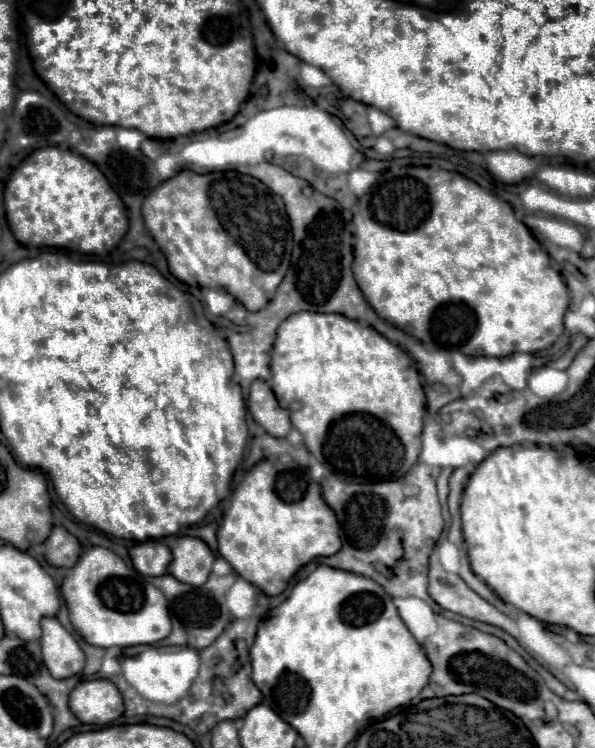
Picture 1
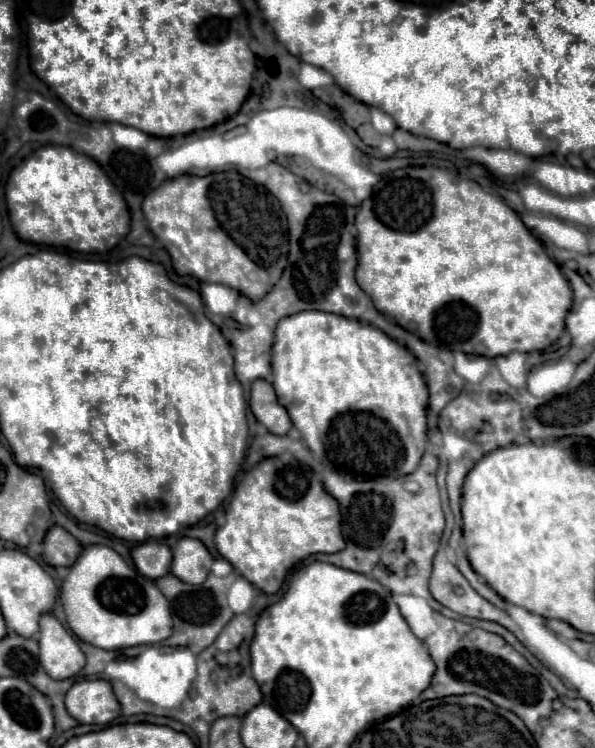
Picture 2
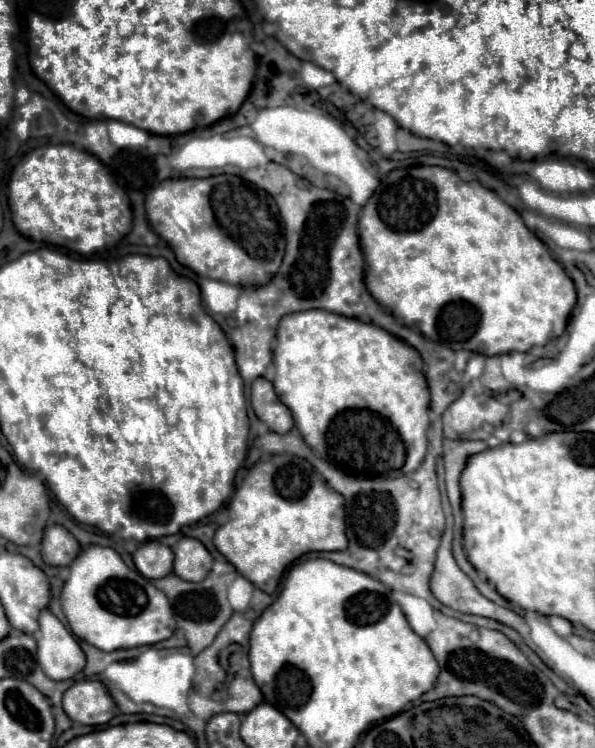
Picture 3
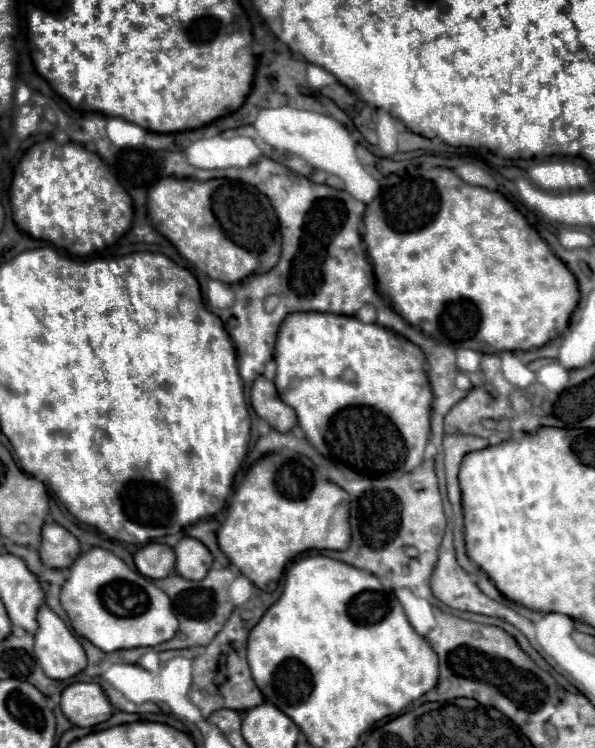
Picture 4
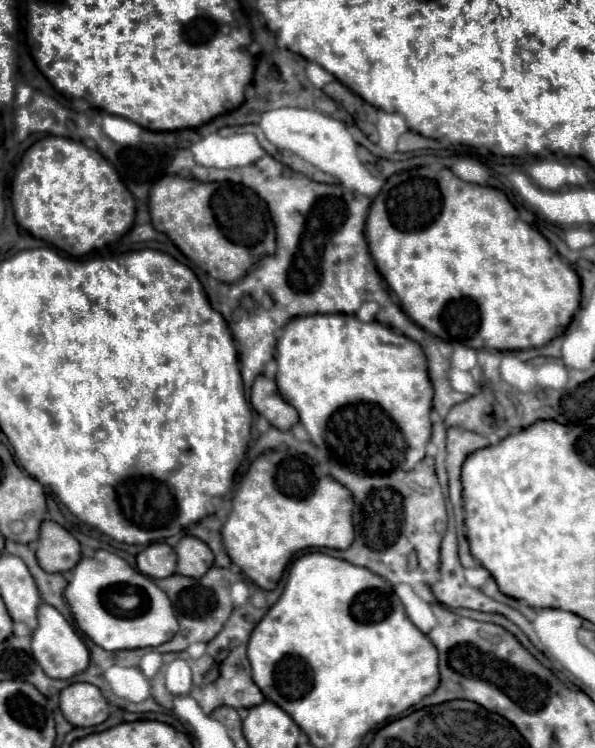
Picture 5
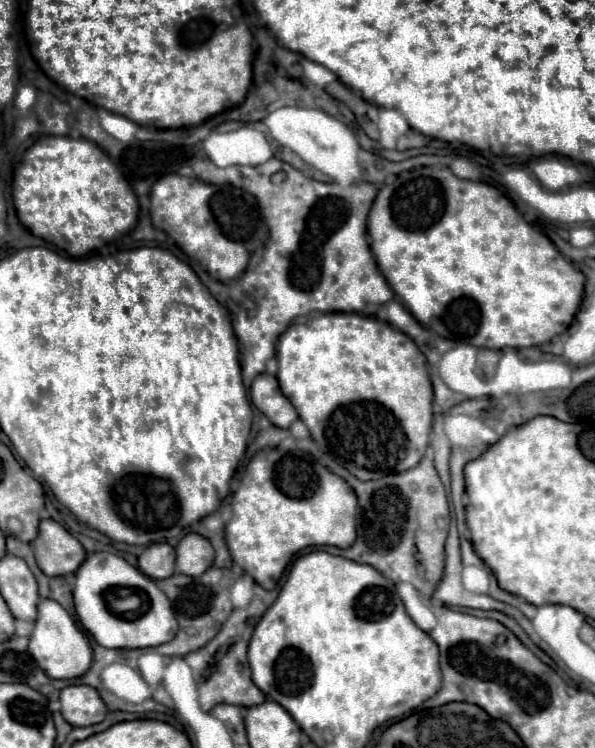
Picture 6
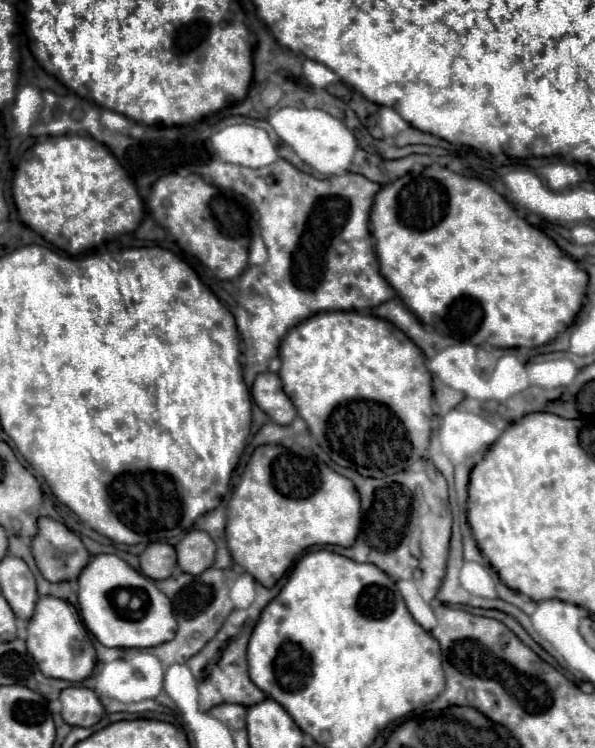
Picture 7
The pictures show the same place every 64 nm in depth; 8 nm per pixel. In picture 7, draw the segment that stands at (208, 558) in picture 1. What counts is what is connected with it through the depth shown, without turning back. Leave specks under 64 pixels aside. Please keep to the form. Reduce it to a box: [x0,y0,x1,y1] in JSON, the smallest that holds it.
[176,530,216,576]

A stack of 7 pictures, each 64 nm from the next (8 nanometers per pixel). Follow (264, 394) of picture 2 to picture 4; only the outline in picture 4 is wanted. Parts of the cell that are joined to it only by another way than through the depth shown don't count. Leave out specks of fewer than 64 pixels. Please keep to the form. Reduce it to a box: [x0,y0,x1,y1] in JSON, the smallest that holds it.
[250,376,296,432]

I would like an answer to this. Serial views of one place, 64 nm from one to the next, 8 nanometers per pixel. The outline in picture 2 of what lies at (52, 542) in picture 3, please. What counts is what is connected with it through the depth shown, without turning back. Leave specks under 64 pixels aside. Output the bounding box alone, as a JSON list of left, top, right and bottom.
[44,526,80,566]

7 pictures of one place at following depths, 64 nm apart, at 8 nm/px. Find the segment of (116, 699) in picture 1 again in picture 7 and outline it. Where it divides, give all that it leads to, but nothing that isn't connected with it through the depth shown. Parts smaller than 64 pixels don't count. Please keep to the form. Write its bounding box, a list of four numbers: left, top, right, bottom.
[60,686,102,726]

